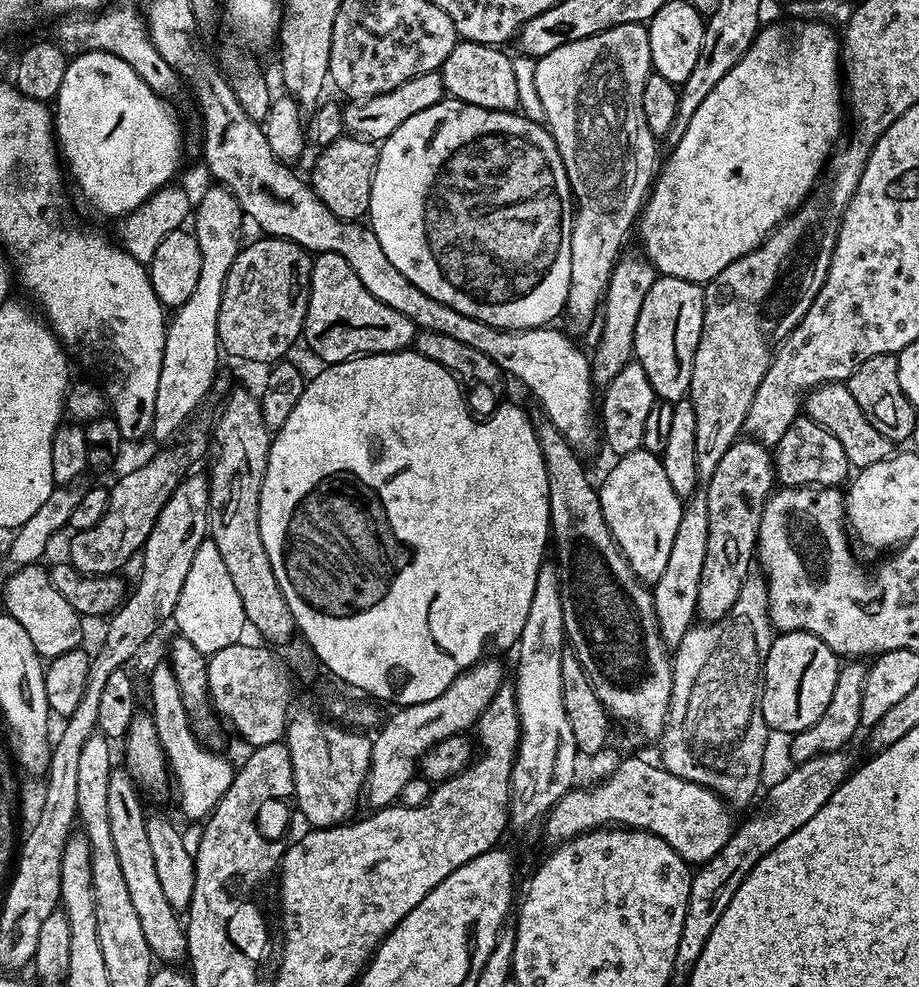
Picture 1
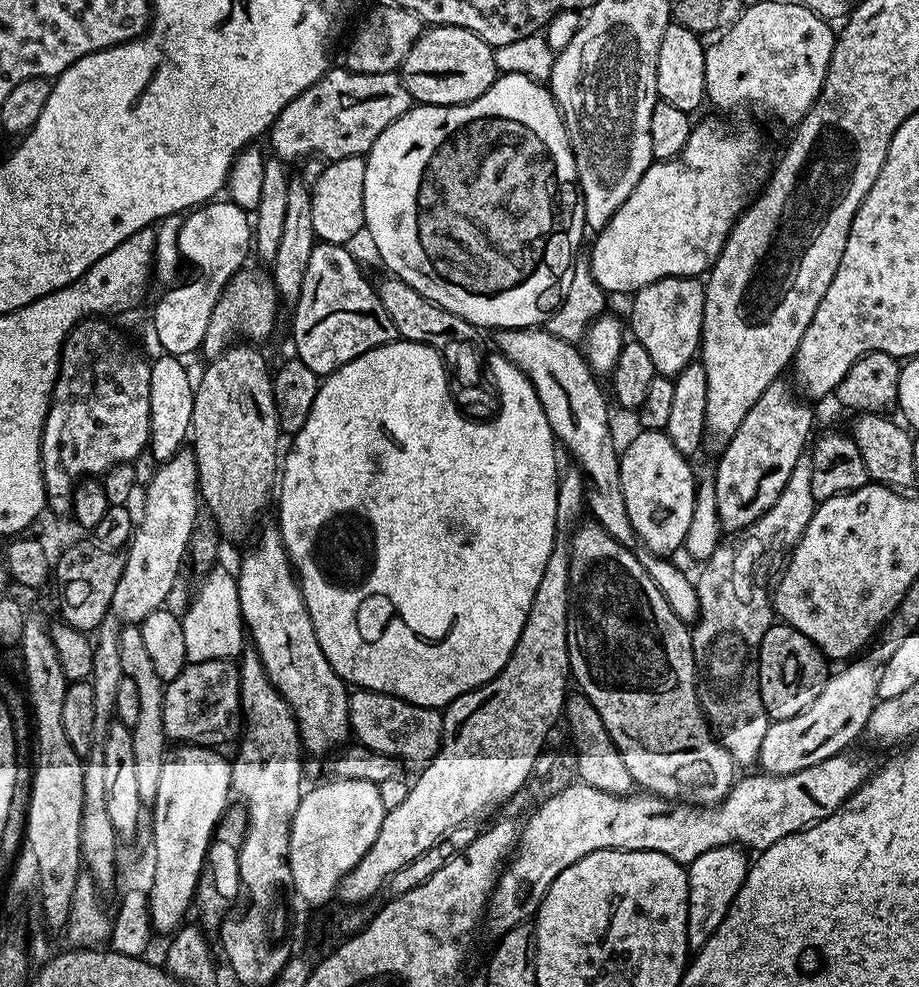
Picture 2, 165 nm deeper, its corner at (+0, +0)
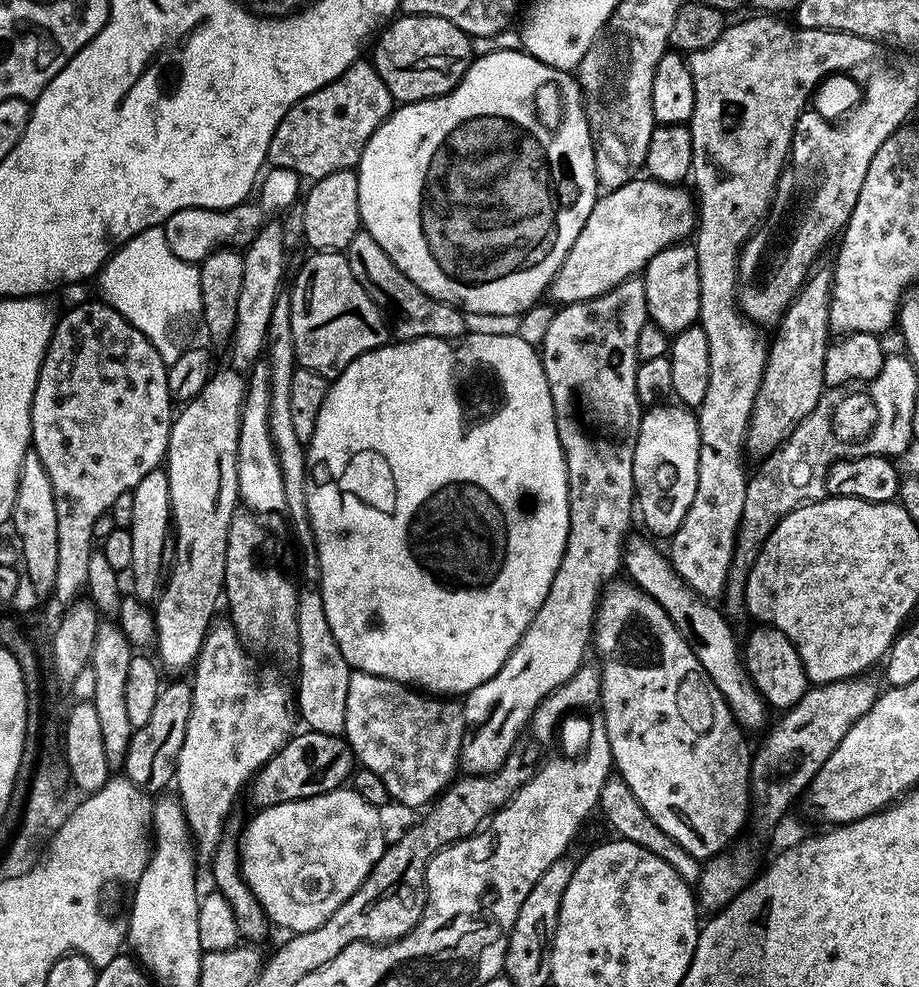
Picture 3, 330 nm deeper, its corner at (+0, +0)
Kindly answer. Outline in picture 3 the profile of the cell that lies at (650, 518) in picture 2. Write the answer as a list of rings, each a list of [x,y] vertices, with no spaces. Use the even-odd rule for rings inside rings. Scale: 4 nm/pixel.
[[[665,402],[649,407],[641,415],[638,442],[634,446],[635,503],[639,519],[640,516],[644,519],[653,537],[671,537],[682,518],[686,518],[686,510],[694,502],[694,490],[698,490],[699,445],[700,431],[693,409],[679,402]]]

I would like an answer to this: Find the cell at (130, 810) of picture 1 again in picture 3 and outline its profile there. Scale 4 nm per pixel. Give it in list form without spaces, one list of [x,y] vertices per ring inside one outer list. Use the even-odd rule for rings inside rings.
[[[102,622],[98,634],[94,634],[94,650],[90,667],[94,670],[94,698],[90,701],[98,714],[98,723],[102,729],[102,747],[106,752],[109,769],[123,769],[124,759],[132,741],[133,729],[126,711],[126,673],[134,655],[132,643],[120,629],[119,623]]]

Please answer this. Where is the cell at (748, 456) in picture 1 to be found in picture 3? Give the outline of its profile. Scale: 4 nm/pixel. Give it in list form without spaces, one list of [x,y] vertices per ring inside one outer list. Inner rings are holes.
[[[828,266],[820,267],[813,267],[809,272],[808,279],[775,325],[776,337],[771,337],[768,345],[768,361],[754,398],[754,410],[744,439],[749,457],[763,458],[775,448],[781,448],[798,422],[802,422],[802,418],[818,406],[820,396],[826,390],[822,366],[830,343],[832,270]]]

